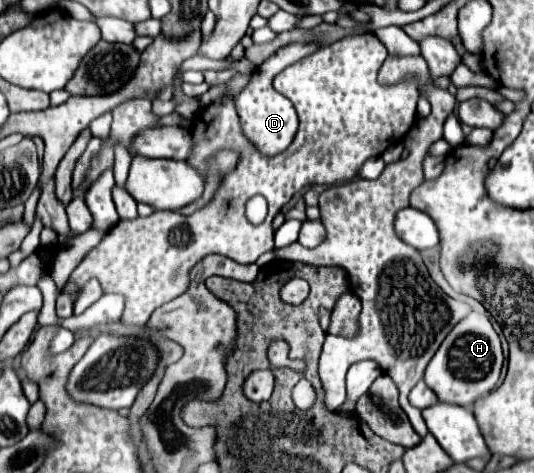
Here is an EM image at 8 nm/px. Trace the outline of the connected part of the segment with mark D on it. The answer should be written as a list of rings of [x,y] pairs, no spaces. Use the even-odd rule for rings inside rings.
[[[290,44],[290,46],[284,46],[280,48],[276,54],[272,54],[260,68],[256,68],[250,76],[250,82],[248,86],[234,98],[236,102],[236,110],[238,110],[238,116],[242,120],[242,128],[244,128],[244,134],[248,136],[248,140],[252,140],[262,154],[268,154],[268,156],[274,156],[278,152],[282,152],[294,138],[296,130],[298,130],[298,116],[296,116],[296,110],[292,106],[292,102],[282,96],[280,92],[274,90],[272,86],[272,80],[278,72],[282,72],[286,66],[294,64],[298,58],[304,58],[312,52],[316,52],[318,46],[316,44]]]

